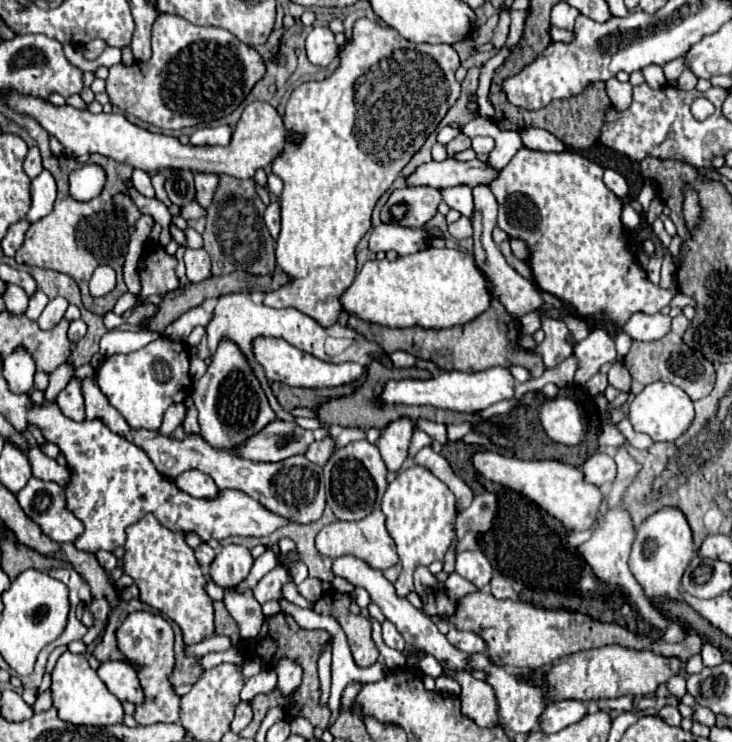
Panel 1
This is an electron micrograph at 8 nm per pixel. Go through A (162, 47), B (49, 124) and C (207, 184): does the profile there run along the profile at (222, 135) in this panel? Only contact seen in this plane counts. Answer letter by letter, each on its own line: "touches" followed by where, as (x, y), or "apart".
A: touches (203, 125)
B: touches (215, 145)
C: apart

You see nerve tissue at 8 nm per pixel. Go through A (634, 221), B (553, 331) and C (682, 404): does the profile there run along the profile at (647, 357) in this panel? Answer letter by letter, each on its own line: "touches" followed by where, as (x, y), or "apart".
A: apart
B: apart
C: touches (669, 383)

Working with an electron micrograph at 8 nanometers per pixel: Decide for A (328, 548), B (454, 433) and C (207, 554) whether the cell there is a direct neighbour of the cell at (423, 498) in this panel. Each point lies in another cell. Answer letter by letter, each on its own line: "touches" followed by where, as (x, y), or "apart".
A: touches (390, 535)
B: apart
C: apart

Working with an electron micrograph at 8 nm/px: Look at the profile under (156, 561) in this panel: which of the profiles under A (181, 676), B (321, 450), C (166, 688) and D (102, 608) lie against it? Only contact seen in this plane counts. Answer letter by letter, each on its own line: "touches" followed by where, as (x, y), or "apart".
A: touches (181, 634)
B: apart
C: touches (160, 614)
D: apart

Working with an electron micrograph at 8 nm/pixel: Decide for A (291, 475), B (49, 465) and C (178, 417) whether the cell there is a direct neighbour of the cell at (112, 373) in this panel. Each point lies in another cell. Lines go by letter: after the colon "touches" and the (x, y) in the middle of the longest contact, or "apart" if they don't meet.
A: touches (119, 411)
B: apart
C: touches (167, 408)

